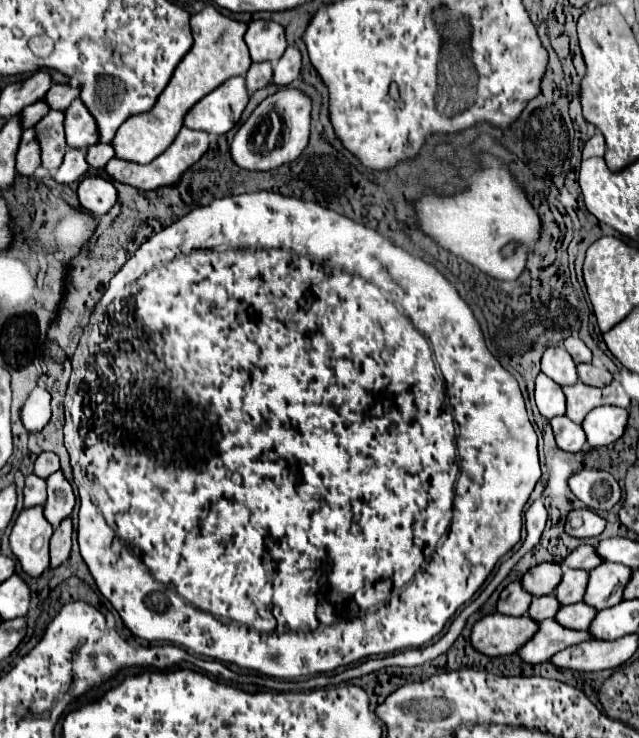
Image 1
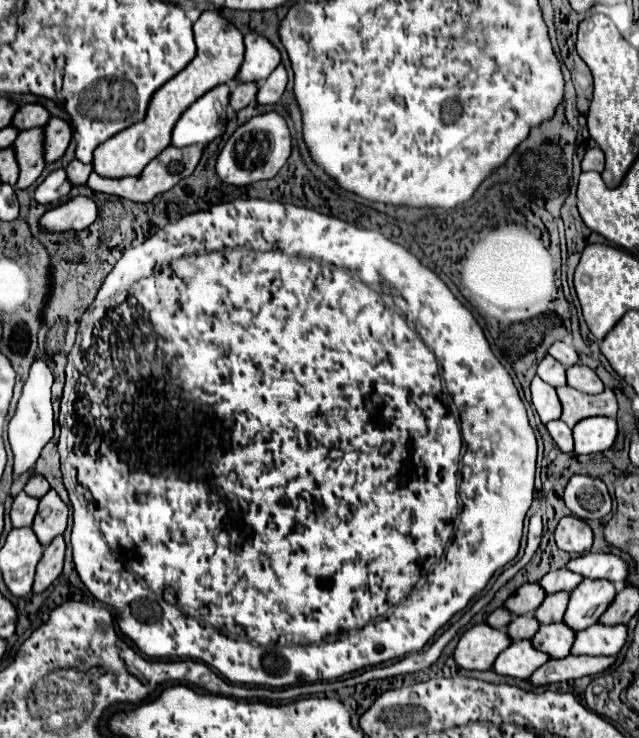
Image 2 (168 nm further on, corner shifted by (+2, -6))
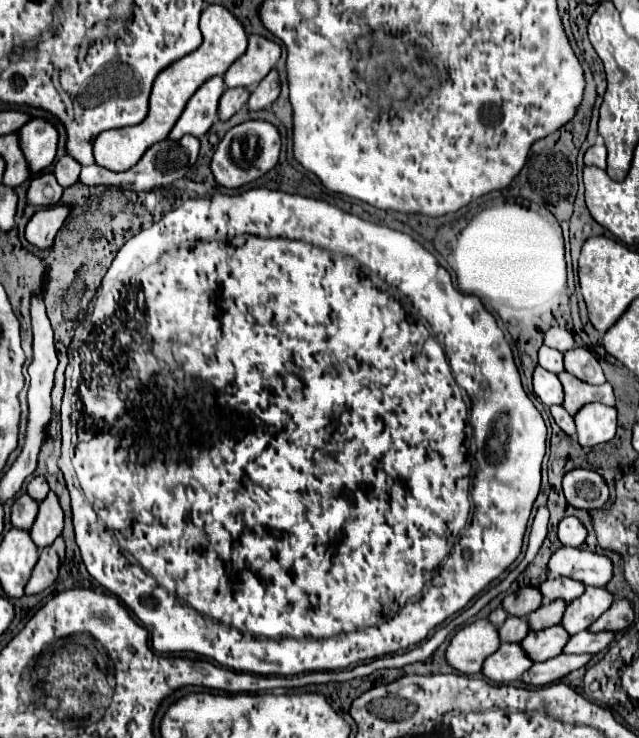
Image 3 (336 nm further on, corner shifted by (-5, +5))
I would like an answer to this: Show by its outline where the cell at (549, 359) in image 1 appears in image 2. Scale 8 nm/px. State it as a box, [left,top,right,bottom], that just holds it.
[537,356,567,388]

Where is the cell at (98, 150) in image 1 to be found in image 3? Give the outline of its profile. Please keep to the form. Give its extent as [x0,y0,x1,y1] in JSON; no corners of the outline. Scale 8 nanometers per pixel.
[54,155,82,187]

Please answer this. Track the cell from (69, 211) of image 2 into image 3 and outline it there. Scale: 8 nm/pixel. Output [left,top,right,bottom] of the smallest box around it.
[24,205,68,249]

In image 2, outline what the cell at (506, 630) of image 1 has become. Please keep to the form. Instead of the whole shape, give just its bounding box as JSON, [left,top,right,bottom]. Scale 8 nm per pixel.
[455,624,511,670]

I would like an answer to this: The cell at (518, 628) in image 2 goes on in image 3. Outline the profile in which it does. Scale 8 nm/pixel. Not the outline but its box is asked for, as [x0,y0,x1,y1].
[498,617,528,643]

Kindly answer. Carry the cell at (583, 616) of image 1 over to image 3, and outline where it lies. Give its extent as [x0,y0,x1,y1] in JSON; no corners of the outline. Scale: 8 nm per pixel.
[522,625,570,661]

